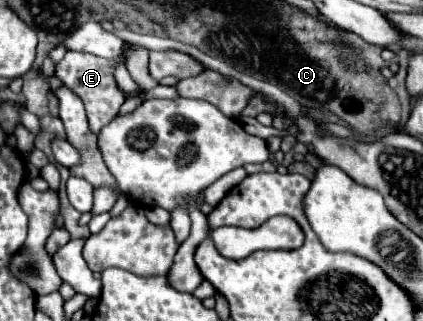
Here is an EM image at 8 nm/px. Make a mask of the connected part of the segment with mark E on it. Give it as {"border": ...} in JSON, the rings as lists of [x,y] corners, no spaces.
{"border":[[[74,51],[66,53],[64,59],[56,65],[56,77],[82,99],[82,103],[86,107],[90,127],[92,127],[94,133],[98,133],[112,117],[116,117],[118,111],[120,111],[120,105],[124,103],[124,95],[118,89],[116,81],[114,81],[114,75],[112,75],[114,67],[116,67],[114,61],[108,61],[108,59],[102,59],[102,57],[96,57],[96,55],[74,53]]]}

